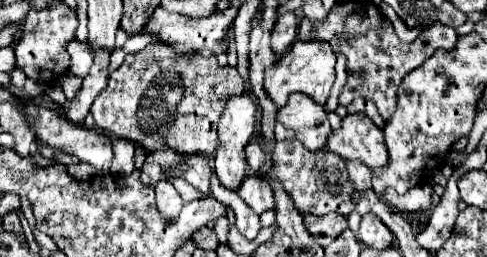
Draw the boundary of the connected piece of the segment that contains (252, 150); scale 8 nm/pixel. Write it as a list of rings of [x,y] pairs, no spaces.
[[[248,141],[246,145],[246,159],[248,159],[248,165],[254,169],[254,171],[262,171],[264,169],[264,163],[266,163],[266,155],[260,147],[258,141]]]

